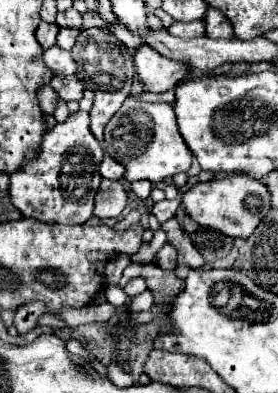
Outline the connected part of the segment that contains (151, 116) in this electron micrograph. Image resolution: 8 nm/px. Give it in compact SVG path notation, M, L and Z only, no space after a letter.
M128 97L108 121L102 149L126 167L124 179L130 183L140 179L160 183L180 171L188 171L194 157L178 131L174 107L168 103L144 103L136 97Z

